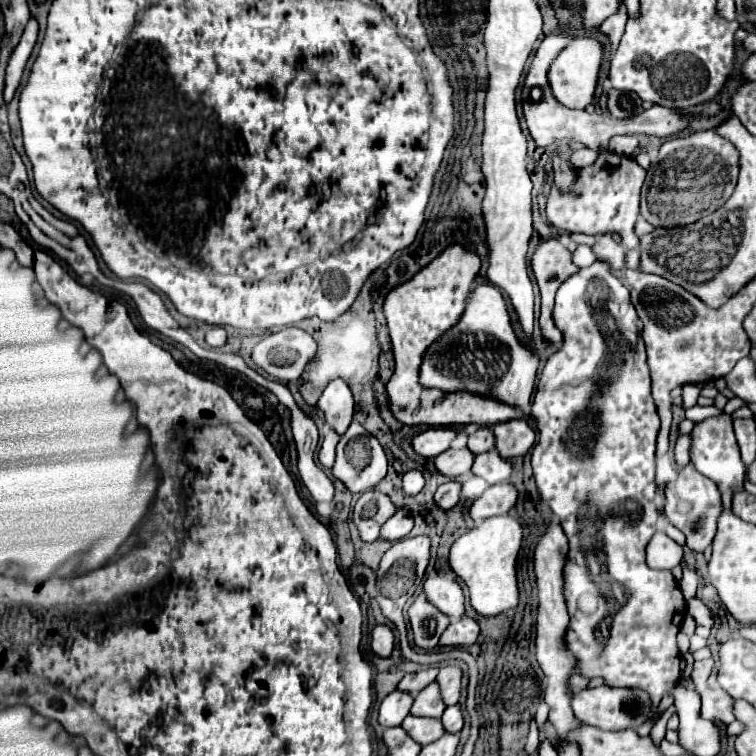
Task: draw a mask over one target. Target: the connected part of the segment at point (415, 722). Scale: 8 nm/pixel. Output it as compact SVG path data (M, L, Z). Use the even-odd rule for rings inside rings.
M408 716L402 724L406 732L422 746L438 740L444 734L444 726L440 718L418 718L418 716Z

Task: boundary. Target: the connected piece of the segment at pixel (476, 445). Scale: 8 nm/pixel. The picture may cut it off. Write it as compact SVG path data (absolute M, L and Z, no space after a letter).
M480 428L476 430L474 434L468 436L468 448L474 452L474 454L482 454L482 452L488 452L496 446L496 438L494 438L494 432L492 428Z

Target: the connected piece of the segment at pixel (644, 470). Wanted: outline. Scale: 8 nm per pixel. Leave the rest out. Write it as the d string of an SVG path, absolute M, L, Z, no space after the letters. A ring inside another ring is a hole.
M596 260L592 266L588 268L580 268L576 274L572 274L568 280L562 282L558 294L556 294L556 306L554 306L554 316L556 316L556 326L562 330L564 334L564 344L558 350L558 354L552 354L542 370L542 376L538 380L538 392L534 396L534 404L532 404L532 416L538 424L540 430L540 438L532 450L532 468L534 468L534 480L540 492L540 498L544 500L544 504L558 516L564 534L568 536L570 542L570 552L568 552L568 564L566 564L566 586L564 586L564 594L566 594L566 604L568 604L568 612L570 612L570 626L568 626L568 648L572 650L572 654L576 654L576 658L580 660L580 674L586 678L596 678L602 676L606 680L608 686L616 686L616 688L644 688L654 702L652 708L652 716L656 712L656 706L662 698L662 694L670 688L676 686L678 676L680 676L680 656L678 656L678 648L676 648L676 634L680 630L682 618L684 618L684 596L674 580L674 576L670 572L664 570L652 570L646 566L644 560L644 548L648 544L648 540L654 536L656 532L656 524L660 518L660 510L656 506L656 484L654 484L654 474L656 474L656 436L660 430L660 418L656 414L656 406L650 394L650 370L646 364L646 352L644 352L644 360L638 360L638 314L634 310L634 304L630 302L630 290L610 272L608 262ZM608 324L616 324L616 328L620 328L620 332L624 332L624 336L628 336L628 364L624 364L624 372L620 372L620 376L616 376L616 380L612 380L612 384L608 384L608 388L604 388L604 400L600 400L600 404L604 404L604 428L600 428L600 440L596 440L596 456L592 456L592 460L576 460L576 456L572 456L572 452L564 452L564 432L568 432L568 424L572 424L572 412L580 412L580 408L588 408L588 400L592 400L592 392L596 392L596 368L600 368L600 360L604 360L604 328L608 328ZM584 502L592 502L586 504L586 510L582 514L582 510L578 512L578 506ZM582 598L592 598L592 606L590 604L580 604Z

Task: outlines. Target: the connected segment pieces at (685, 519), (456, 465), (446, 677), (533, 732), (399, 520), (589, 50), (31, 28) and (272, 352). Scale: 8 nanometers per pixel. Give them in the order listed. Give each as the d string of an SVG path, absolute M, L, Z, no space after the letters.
M686 464L680 470L678 480L670 482L666 486L664 512L666 512L668 520L670 520L670 524L684 532L688 548L692 548L696 552L704 552L712 544L714 534L716 534L716 522L718 522L718 516L722 514L722 510L724 510L724 506L722 506L718 486L710 478L702 476L692 464Z
M450 448L436 458L436 468L440 474L444 474L448 478L456 478L464 472L470 472L474 458L476 456L468 448L462 448L462 450Z
M444 666L440 668L440 676L436 678L440 684L442 696L446 706L452 706L460 700L460 690L462 690L462 670L456 666Z
M532 718L530 722L529 733L527 736L527 742L525 745L525 750L528 754L534 752L539 744L539 731L535 721L535 718Z
M398 508L396 514L394 514L394 516L384 524L384 528L380 530L380 538L384 538L384 540L406 538L412 528L414 528L412 510L410 510L410 508Z
M578 36L560 52L560 56L552 62L548 70L548 80L552 84L554 96L568 108L586 108L594 100L594 92L598 86L600 66L604 62L604 44L596 36Z
M30 20L24 34L22 34L20 44L16 46L14 54L10 56L10 62L8 62L8 68L6 68L6 90L4 90L4 100L6 102L12 100L16 88L20 86L24 66L26 66L30 54L32 54L34 44L36 44L36 36L38 36L38 24L36 24L36 20Z
M288 326L278 334L264 338L252 352L252 360L278 380L298 380L306 364L316 356L316 340L296 328Z

